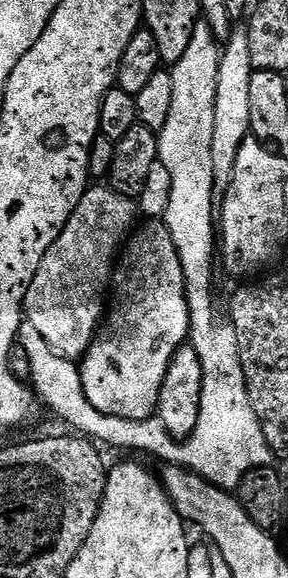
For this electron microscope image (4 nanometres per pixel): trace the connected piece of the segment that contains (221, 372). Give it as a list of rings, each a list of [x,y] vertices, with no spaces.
[[[199,21],[196,29],[192,29],[192,41],[184,57],[169,68],[172,109],[168,121],[164,121],[164,129],[157,132],[158,161],[172,173],[172,201],[168,201],[164,222],[168,233],[172,233],[176,253],[180,253],[190,310],[190,339],[200,353],[204,369],[196,429],[188,438],[179,441],[172,438],[168,429],[164,429],[164,421],[157,417],[125,419],[100,413],[84,393],[82,373],[75,360],[60,357],[28,322],[23,322],[18,330],[17,342],[30,362],[28,379],[35,396],[41,402],[43,399],[47,409],[55,411],[70,426],[67,428],[99,444],[123,447],[126,451],[147,451],[163,459],[163,464],[185,467],[218,487],[234,489],[249,471],[271,466],[272,452],[246,392],[236,333],[229,322],[218,320],[218,311],[214,308],[216,196],[212,173],[212,125],[216,125],[216,85],[222,53],[220,40],[205,21]]]

